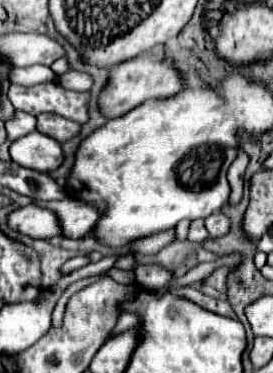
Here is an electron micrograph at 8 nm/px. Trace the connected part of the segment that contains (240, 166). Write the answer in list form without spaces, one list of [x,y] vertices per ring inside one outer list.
[[[239,146],[237,158],[235,158],[233,164],[229,166],[229,184],[231,184],[229,204],[237,204],[237,202],[241,200],[241,194],[243,194],[243,174],[245,174],[247,164],[249,164],[249,156],[247,156],[245,150]]]

